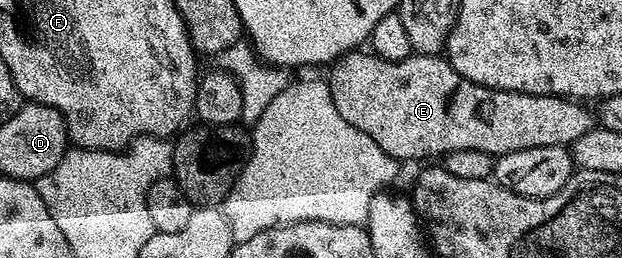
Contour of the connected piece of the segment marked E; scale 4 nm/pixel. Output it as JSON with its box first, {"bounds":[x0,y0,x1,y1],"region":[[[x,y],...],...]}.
{"bounds":[328,51,599,163],"region":[[[354,51],[334,61],[328,73],[331,99],[339,115],[343,115],[351,127],[359,127],[363,135],[371,135],[371,139],[375,139],[375,143],[399,163],[421,161],[424,157],[440,158],[451,151],[483,151],[500,155],[527,151],[527,147],[572,147],[575,139],[599,125],[594,110],[589,110],[585,106],[588,104],[580,100],[553,95],[536,97],[530,93],[483,87],[471,83],[471,79],[463,79],[463,75],[459,75],[459,71],[455,71],[455,67],[451,67],[448,59],[441,55],[418,53],[402,61],[385,61],[372,51]]]}

